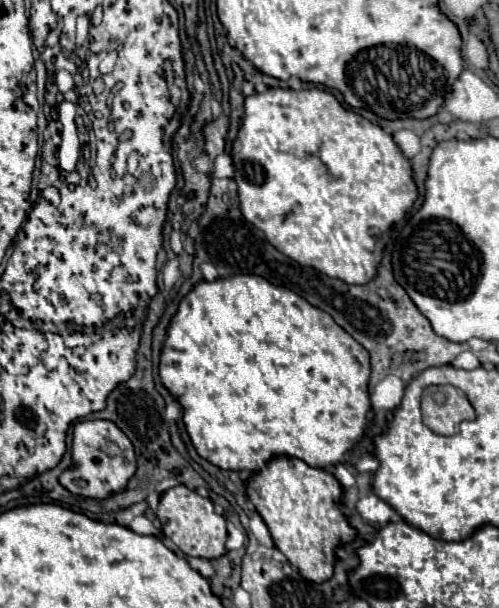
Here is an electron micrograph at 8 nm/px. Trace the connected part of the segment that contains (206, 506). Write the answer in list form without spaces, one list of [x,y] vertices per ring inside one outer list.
[[[178,484],[170,490],[166,490],[158,502],[156,518],[160,520],[162,532],[166,538],[172,540],[172,544],[182,552],[184,556],[198,556],[198,558],[218,558],[226,552],[226,520],[224,516],[214,512],[214,506],[208,498],[202,498],[198,492]]]

